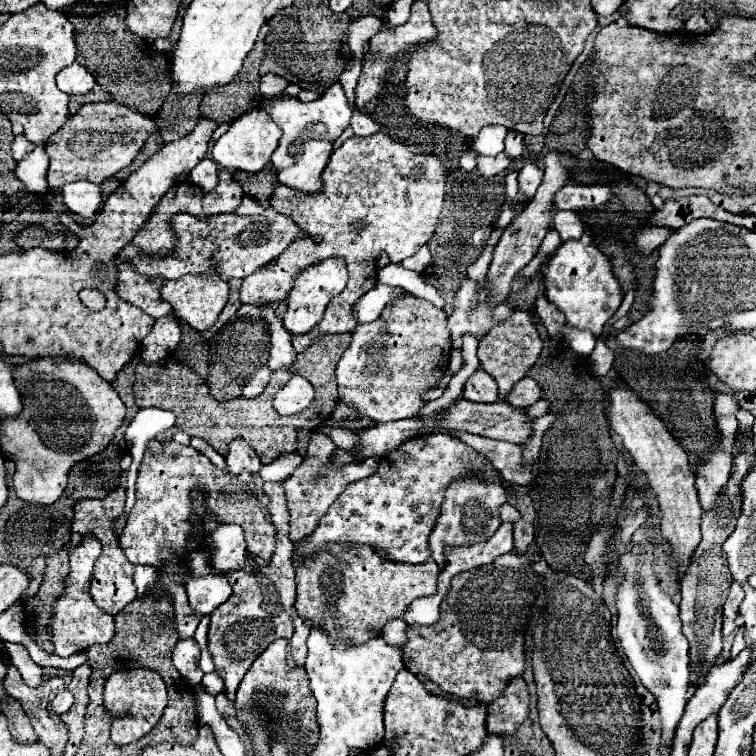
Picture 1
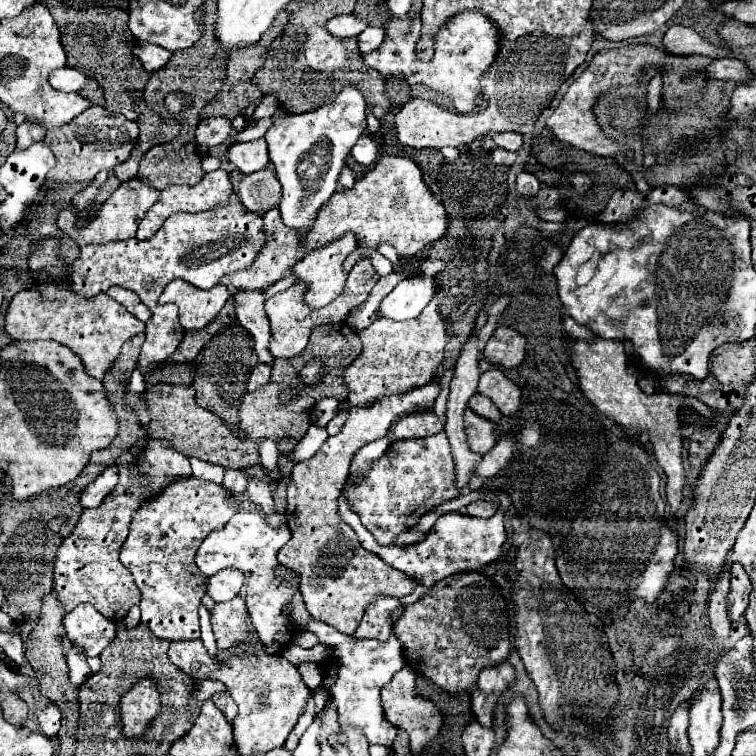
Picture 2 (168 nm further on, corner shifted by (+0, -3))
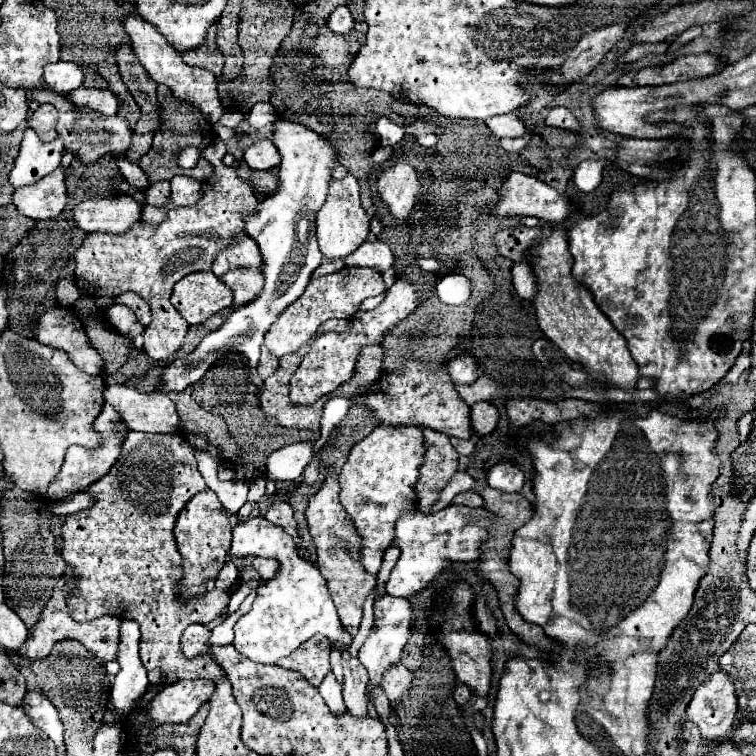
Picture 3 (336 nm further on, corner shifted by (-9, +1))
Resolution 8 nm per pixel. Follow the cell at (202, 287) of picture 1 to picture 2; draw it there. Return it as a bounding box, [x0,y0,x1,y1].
[160,278,230,330]

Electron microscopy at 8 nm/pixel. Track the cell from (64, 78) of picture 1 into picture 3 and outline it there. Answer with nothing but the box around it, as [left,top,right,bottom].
[45,62,85,94]

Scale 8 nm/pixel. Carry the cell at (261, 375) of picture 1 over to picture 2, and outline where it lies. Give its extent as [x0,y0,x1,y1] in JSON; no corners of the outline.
[248,362,270,392]

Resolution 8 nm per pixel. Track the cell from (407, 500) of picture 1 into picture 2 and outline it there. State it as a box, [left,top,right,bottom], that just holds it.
[342,432,458,546]

